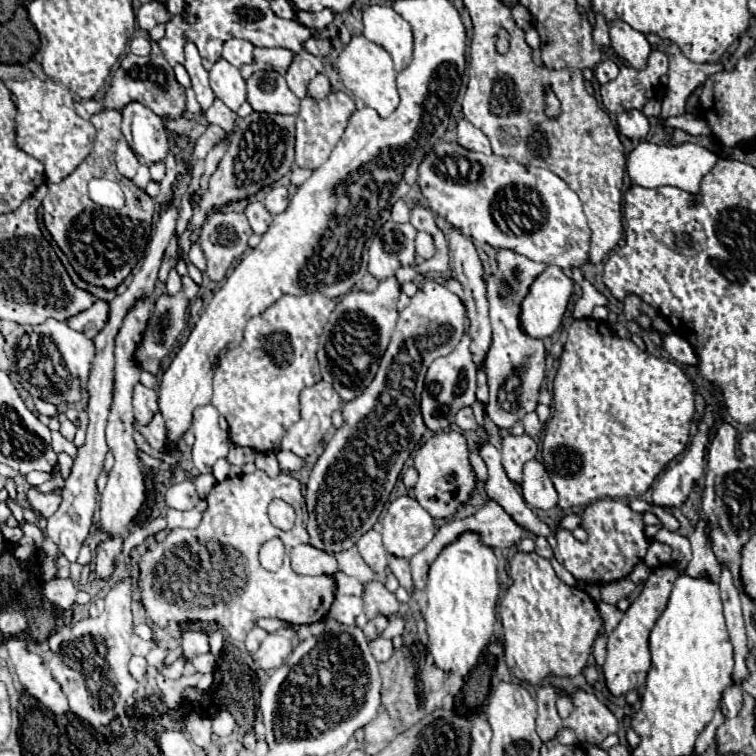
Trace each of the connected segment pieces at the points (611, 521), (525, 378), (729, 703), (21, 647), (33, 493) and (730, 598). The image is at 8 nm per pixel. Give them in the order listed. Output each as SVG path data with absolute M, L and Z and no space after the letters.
M599 499L577 511L577 515L582 517L581 527L587 532L585 543L577 541L569 529L561 529L559 521L553 527L553 533L557 537L555 557L577 581L601 587L627 577L631 569L643 561L651 539L645 535L643 515L631 511L625 501Z
M509 249L497 251L497 273L487 277L489 317L493 325L493 343L485 359L485 373L489 381L489 419L501 427L511 429L527 413L537 407L537 393L545 377L545 347L541 339L527 337L521 331L519 309L535 277L545 269L543 263L535 263Z
M731 685L731 687L723 693L723 699L721 699L723 715L725 715L725 717L735 717L735 715L741 711L741 705L743 705L741 689L739 689L737 685Z
M9 639L7 641L9 657L13 661L15 673L23 685L23 689L43 703L53 713L65 713L69 709L67 697L63 695L59 683L43 665L41 657L27 649L25 639Z
M31 487L31 489L27 491L27 501L29 501L29 505L31 505L33 511L37 511L41 517L47 517L47 519L49 519L49 517L57 511L57 507L59 507L61 495L57 495L55 491L51 491L51 493L41 493L41 491L37 491L35 487Z
M723 567L721 571L721 601L723 601L723 613L727 621L727 631L731 637L731 643L735 647L735 669L733 669L733 679L743 681L747 677L747 667L745 667L745 657L749 653L747 649L747 635L745 635L745 625L743 625L743 615L741 615L741 599L739 599L739 589L733 583L731 571Z

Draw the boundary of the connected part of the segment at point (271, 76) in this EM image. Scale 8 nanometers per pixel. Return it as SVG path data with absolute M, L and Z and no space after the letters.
M259 71L247 79L247 101L257 113L299 113L299 97L277 71Z

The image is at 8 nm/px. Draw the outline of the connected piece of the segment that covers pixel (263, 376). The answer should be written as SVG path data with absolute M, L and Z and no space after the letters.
M321 293L311 295L283 295L279 301L275 301L269 309L265 309L261 315L249 319L245 327L245 339L239 347L225 353L221 359L217 373L213 377L213 399L211 405L227 419L229 423L229 437L235 445L257 449L259 453L273 451L283 435L287 433L287 427L299 421L299 393L305 387L315 385L321 381L319 363L315 357L319 335L323 333L323 327L335 309L337 301L329 299Z

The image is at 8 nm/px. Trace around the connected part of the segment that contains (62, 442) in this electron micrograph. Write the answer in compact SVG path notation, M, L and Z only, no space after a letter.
M53 431L53 433L51 433L51 437L53 437L51 447L53 447L57 453L65 451L65 453L69 453L71 457L75 457L75 455L77 455L77 447L75 447L71 441L67 441L59 431Z

